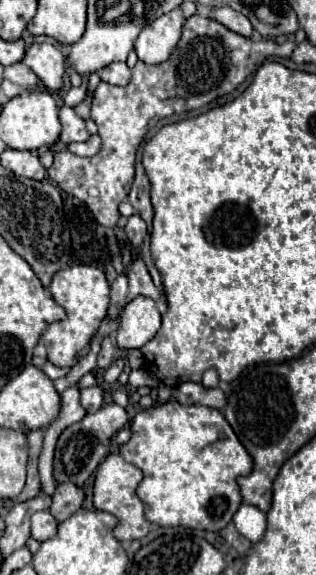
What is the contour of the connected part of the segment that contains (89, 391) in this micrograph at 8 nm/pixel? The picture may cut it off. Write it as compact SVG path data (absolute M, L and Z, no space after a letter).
M90 386L90 388L84 388L80 392L80 404L86 408L86 412L96 412L100 410L102 406L102 398L104 398L104 392L100 386Z

